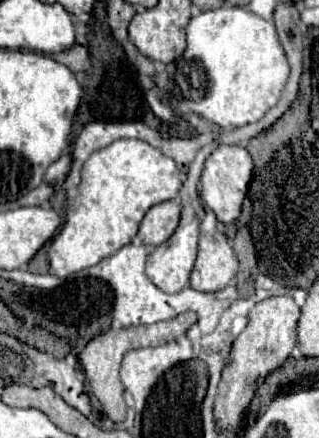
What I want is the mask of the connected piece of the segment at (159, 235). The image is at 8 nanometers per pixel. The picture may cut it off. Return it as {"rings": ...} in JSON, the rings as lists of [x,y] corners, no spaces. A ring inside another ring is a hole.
{"rings":[[[168,200],[152,206],[138,230],[138,238],[144,246],[160,246],[160,242],[166,242],[176,226],[180,222],[180,202]]]}

